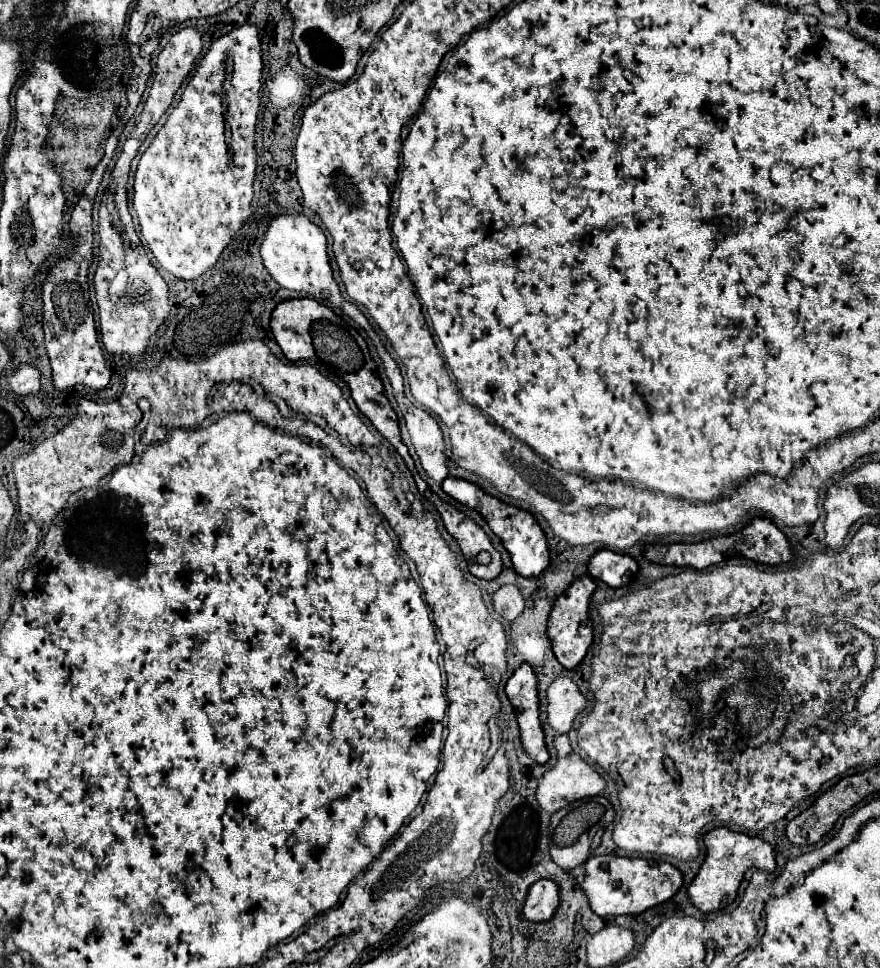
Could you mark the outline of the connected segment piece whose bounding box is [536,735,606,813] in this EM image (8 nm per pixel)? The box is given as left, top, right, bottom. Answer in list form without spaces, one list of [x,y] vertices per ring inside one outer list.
[[[560,735],[556,737],[556,749],[558,749],[558,761],[556,765],[538,781],[538,789],[536,789],[536,801],[540,803],[542,809],[546,809],[548,813],[556,813],[564,807],[568,807],[570,803],[578,801],[578,799],[586,799],[586,797],[594,797],[594,795],[602,795],[606,789],[606,781],[600,777],[600,773],[596,773],[596,769],[592,765],[588,765],[580,755],[576,755],[570,747],[568,735]]]

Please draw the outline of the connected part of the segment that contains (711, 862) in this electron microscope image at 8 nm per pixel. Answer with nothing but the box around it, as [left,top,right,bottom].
[688,827,776,913]

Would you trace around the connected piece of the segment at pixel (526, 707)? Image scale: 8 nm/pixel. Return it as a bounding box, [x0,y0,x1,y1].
[506,663,550,763]

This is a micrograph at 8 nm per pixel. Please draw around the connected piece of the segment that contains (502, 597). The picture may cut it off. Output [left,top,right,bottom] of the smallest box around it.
[492,585,524,621]

